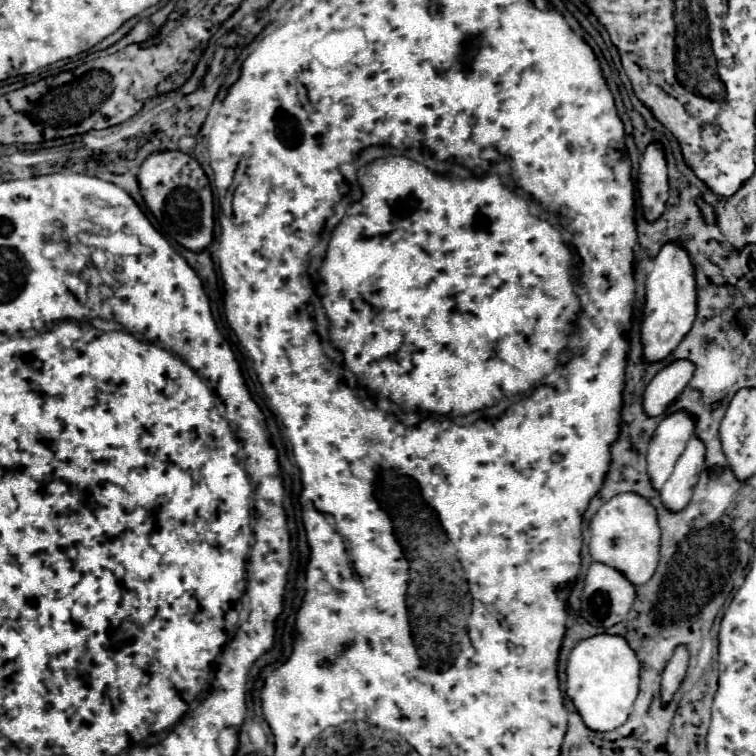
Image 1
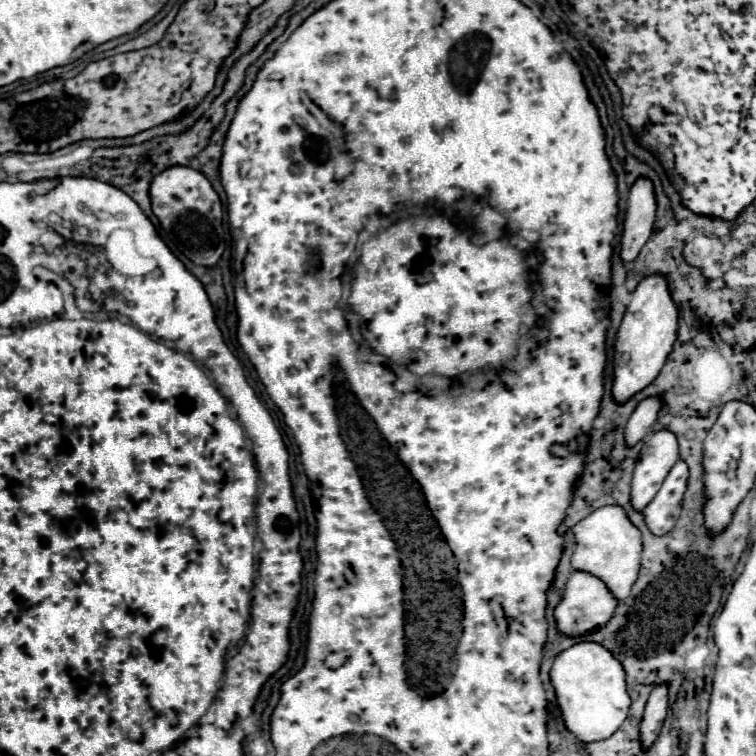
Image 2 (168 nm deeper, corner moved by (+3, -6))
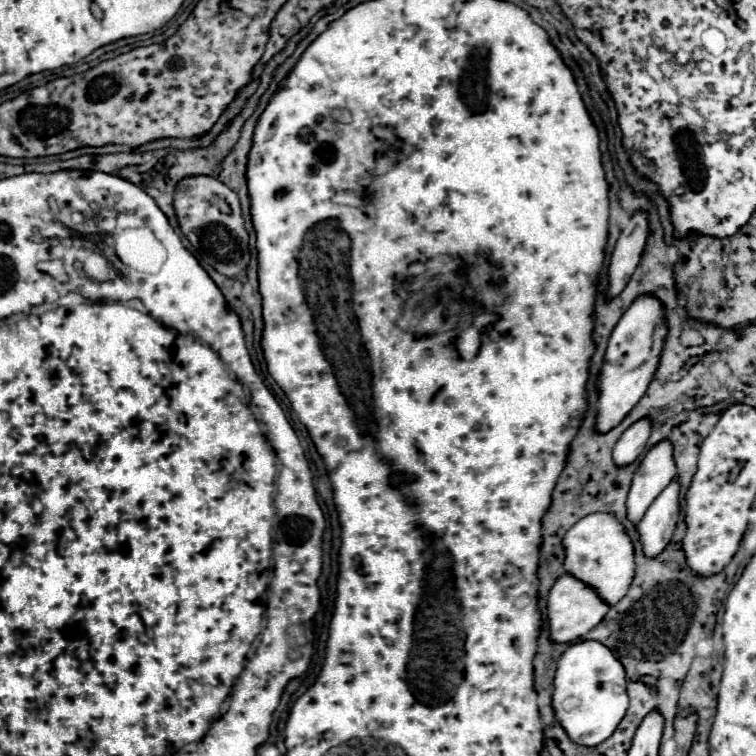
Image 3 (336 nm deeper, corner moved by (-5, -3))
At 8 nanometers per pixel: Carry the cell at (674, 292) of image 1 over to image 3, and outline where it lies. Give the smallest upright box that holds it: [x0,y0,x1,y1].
[598,293,668,433]

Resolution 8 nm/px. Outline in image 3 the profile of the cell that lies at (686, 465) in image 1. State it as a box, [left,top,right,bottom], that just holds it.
[638,479,680,557]

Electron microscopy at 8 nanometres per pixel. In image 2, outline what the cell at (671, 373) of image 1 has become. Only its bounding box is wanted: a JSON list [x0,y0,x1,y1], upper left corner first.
[624,398,662,448]

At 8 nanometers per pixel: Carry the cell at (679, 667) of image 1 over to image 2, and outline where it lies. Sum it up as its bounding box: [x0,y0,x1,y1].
[640,686,668,750]

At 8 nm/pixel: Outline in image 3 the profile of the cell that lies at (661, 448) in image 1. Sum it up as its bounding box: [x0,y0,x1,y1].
[628,439,676,523]

